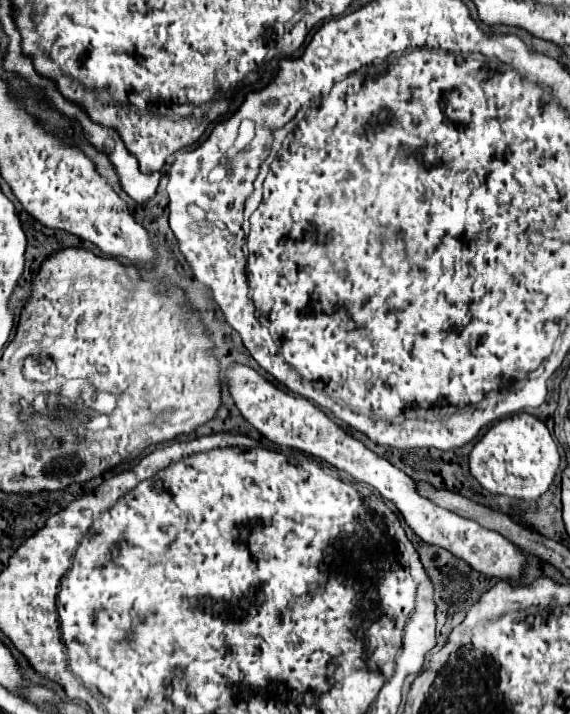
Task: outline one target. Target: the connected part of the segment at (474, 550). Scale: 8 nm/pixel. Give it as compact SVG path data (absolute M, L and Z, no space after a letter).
M233 365L225 377L229 381L231 397L233 397L235 405L239 407L239 411L243 413L243 417L269 441L311 453L313 457L319 457L319 459L327 461L329 465L349 473L351 477L355 477L355 481L375 487L385 499L391 499L397 505L397 509L401 511L401 515L405 517L409 527L425 543L431 543L431 545L451 551L455 557L461 557L463 561L467 561L475 571L479 571L483 575L491 575L491 577L503 577L503 579L515 579L521 575L523 565L525 565L525 557L511 541L507 541L503 535L499 535L495 531L481 527L479 523L475 523L471 519L459 517L453 511L443 509L443 507L431 503L429 499L421 497L415 491L415 483L411 477L407 477L401 469L393 467L387 459L375 455L361 441L357 441L347 431L343 431L339 425L335 425L311 401L277 389L275 385L271 385L267 379L263 379L251 367Z

